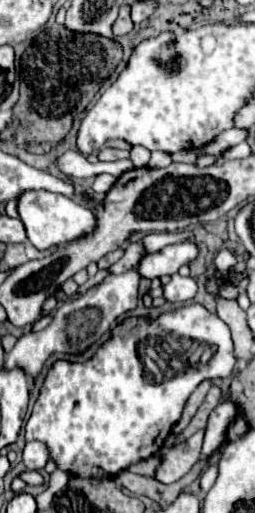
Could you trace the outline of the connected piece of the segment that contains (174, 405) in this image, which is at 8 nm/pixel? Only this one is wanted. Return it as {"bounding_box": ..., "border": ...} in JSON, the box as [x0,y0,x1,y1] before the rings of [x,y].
{"bounding_box":[25,304,235,478],"border":[[[185,304],[181,306],[179,310],[175,312],[163,312],[159,314],[155,320],[147,320],[147,318],[127,318],[123,320],[121,324],[117,324],[113,330],[111,330],[111,336],[109,340],[105,340],[93,358],[89,358],[87,362],[69,362],[69,360],[57,360],[49,372],[45,374],[45,380],[39,388],[39,396],[33,404],[33,410],[31,410],[31,416],[27,418],[25,422],[25,440],[31,442],[31,440],[39,440],[47,446],[49,454],[51,454],[51,460],[57,464],[59,470],[71,474],[71,476],[77,476],[77,478],[115,478],[119,472],[127,470],[131,464],[137,464],[141,460],[147,460],[151,458],[153,454],[157,454],[163,446],[163,442],[167,440],[171,428],[175,426],[175,422],[181,418],[181,412],[185,408],[185,402],[189,400],[191,392],[203,382],[203,380],[215,380],[215,378],[227,378],[231,376],[231,370],[235,366],[235,354],[233,354],[233,340],[231,340],[231,330],[229,326],[217,316],[217,314],[211,314],[205,306],[201,304]]]}

